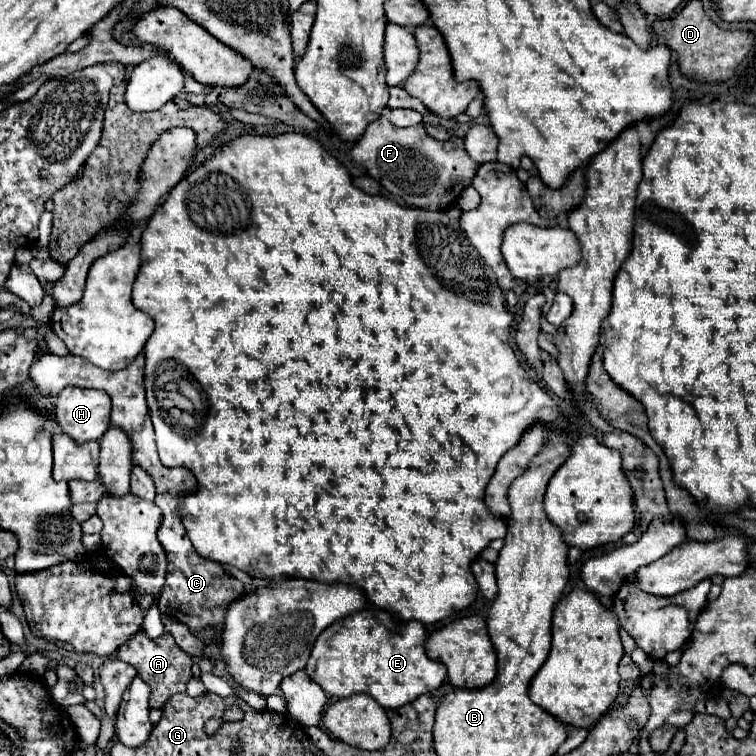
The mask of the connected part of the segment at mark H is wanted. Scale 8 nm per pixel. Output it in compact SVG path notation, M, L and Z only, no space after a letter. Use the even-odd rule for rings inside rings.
M66 387L56 395L56 421L76 443L86 443L90 439L98 441L110 429L110 397L96 389Z

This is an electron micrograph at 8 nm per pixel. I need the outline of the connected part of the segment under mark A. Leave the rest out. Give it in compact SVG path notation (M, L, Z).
M138 631L134 635L134 639L130 639L120 646L118 659L132 665L136 669L137 675L149 685L151 688L150 707L164 707L164 703L166 703L166 699L170 699L170 695L184 693L186 683L192 677L192 673L190 673L192 657L176 645L176 641L170 633L164 633L158 639L148 639L142 631Z

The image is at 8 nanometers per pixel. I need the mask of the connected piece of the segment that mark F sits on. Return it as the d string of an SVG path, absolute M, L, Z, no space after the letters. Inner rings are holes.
M382 115L374 123L370 123L370 127L366 127L362 137L358 137L352 147L352 159L358 161L386 191L398 195L410 207L422 209L446 209L448 205L452 205L460 197L460 193L470 185L470 179L478 169L478 163L468 157L464 141L460 137L458 141L454 137L450 141L438 141L426 133L424 123L414 127L396 127Z

